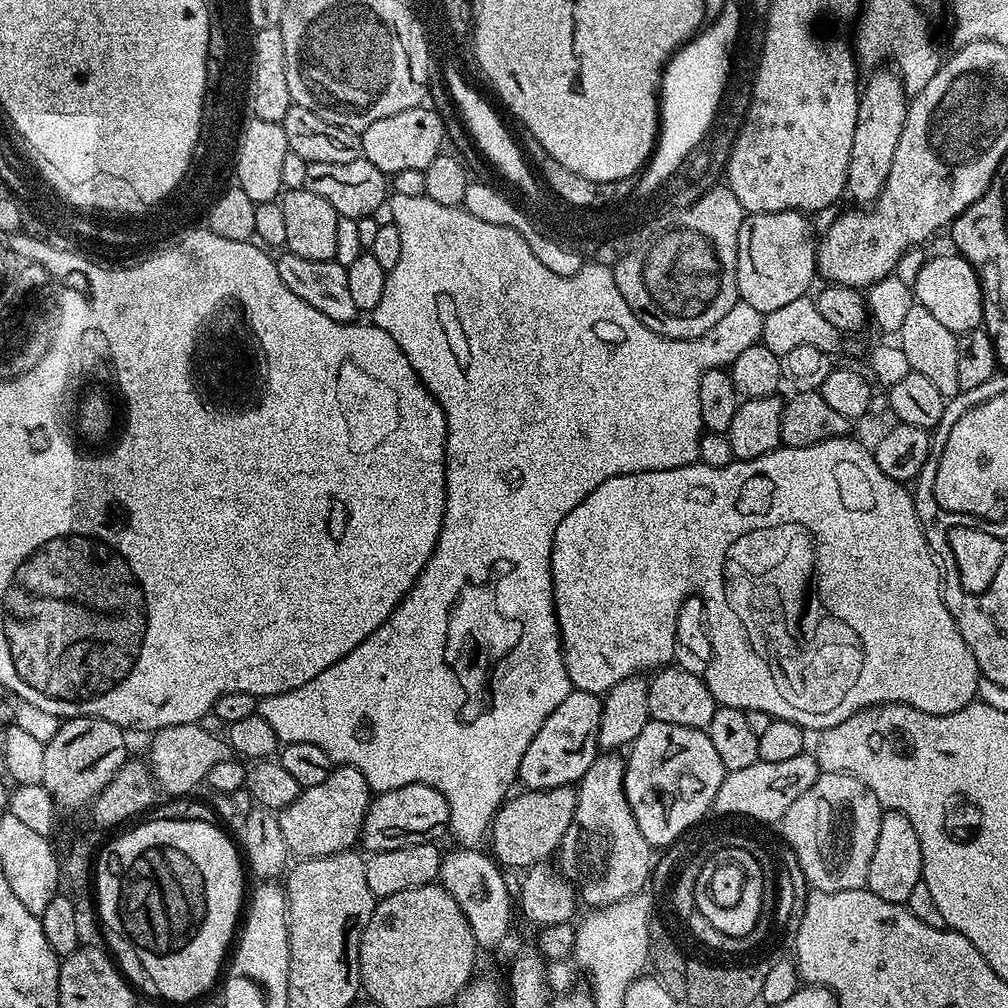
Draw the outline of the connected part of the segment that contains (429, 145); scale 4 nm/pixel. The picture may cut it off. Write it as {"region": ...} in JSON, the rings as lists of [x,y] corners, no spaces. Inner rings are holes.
{"region":[[[421,106],[402,110],[398,114],[390,114],[390,118],[378,118],[378,122],[370,122],[370,126],[366,126],[359,133],[363,159],[378,166],[378,170],[382,170],[385,174],[395,174],[402,170],[424,169],[430,166],[430,162],[434,162],[434,158],[441,155],[443,149],[440,147],[444,144],[444,120],[434,109],[428,107]]]}

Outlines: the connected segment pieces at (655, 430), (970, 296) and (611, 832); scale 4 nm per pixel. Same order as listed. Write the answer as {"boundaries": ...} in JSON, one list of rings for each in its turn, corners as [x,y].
{"boundaries":[[[[395,194],[391,197],[390,208],[391,204],[390,220],[398,226],[398,234],[402,234],[402,254],[398,257],[398,266],[387,272],[386,290],[382,290],[382,299],[370,313],[370,320],[398,342],[402,354],[406,354],[410,366],[414,366],[426,390],[430,390],[444,411],[448,427],[448,441],[444,447],[446,506],[440,537],[412,589],[390,618],[370,634],[370,638],[354,646],[354,650],[334,662],[334,666],[322,670],[318,678],[310,678],[306,686],[298,686],[298,690],[277,696],[259,697],[258,714],[268,723],[281,745],[314,742],[314,746],[322,746],[337,765],[357,768],[373,793],[389,792],[411,784],[425,784],[438,790],[450,806],[450,836],[456,839],[459,847],[479,849],[483,845],[480,843],[483,840],[485,843],[489,835],[496,811],[509,799],[512,783],[517,783],[526,746],[534,742],[534,734],[542,730],[542,722],[546,722],[546,718],[550,718],[550,714],[554,714],[554,710],[558,710],[574,691],[564,665],[564,645],[560,642],[556,598],[552,594],[552,539],[556,537],[558,526],[574,506],[581,504],[610,478],[635,472],[674,470],[697,463],[698,442],[704,428],[698,410],[698,382],[702,382],[706,370],[731,365],[738,354],[761,343],[765,313],[738,302],[711,334],[693,340],[671,340],[650,330],[633,314],[630,306],[626,306],[626,298],[618,294],[610,268],[603,262],[585,264],[572,276],[554,274],[554,270],[546,270],[546,266],[538,262],[526,238],[512,228],[482,222],[482,218],[474,218],[474,214],[465,212],[463,207],[442,206],[425,195],[406,198],[406,194]]],[[[959,254],[951,255],[932,256],[925,261],[918,273],[914,296],[919,304],[930,310],[930,314],[934,314],[934,318],[938,318],[938,322],[942,322],[942,326],[946,326],[946,330],[959,334],[981,327],[984,295],[980,292],[980,279],[970,262]]],[[[616,754],[597,755],[596,761],[586,770],[576,788],[576,813],[570,822],[570,830],[562,838],[558,849],[558,871],[576,889],[579,899],[588,903],[589,909],[605,908],[622,898],[630,898],[635,892],[645,891],[648,879],[652,876],[652,852],[654,846],[642,838],[638,822],[634,822],[630,806],[624,797],[624,765]]]]}

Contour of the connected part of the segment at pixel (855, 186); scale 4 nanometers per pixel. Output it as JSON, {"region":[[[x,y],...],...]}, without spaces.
{"region":[[[876,70],[871,73],[872,81],[868,85],[863,85],[860,94],[860,105],[858,106],[858,118],[854,126],[854,146],[850,146],[850,166],[848,167],[848,187],[846,189],[847,195],[853,196],[856,199],[855,203],[860,206],[871,206],[875,204],[878,197],[882,194],[882,190],[886,186],[886,178],[890,178],[890,166],[894,166],[894,150],[898,150],[898,138],[902,138],[902,126],[906,126],[906,114],[908,113],[908,106],[910,103],[909,93],[904,91],[904,81],[900,79],[895,71],[880,72],[884,70]]]}

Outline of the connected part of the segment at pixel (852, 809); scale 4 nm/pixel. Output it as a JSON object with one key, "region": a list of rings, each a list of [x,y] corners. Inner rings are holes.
{"region":[[[821,772],[814,786],[786,810],[782,821],[784,844],[797,856],[801,874],[815,891],[858,890],[868,882],[881,815],[878,798],[858,778],[841,772]]]}

